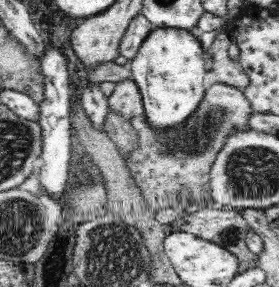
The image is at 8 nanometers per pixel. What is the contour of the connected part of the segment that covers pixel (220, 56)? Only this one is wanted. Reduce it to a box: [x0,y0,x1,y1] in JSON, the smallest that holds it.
[208,30,250,90]

